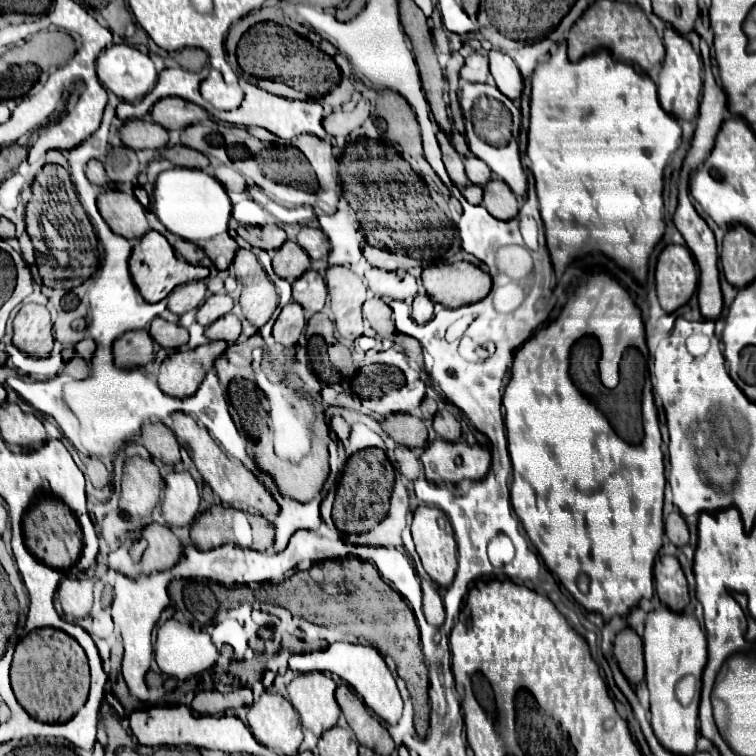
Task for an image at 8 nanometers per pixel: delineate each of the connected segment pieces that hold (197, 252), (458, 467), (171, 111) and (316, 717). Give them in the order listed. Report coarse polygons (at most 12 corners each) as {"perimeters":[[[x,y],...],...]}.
{"perimeters":[[[178,238],[173,248],[178,256],[200,264],[202,248]],[[430,442],[420,460],[436,484],[480,480],[490,468],[486,448]],[[168,96],[150,116],[166,130],[206,120],[208,112],[184,98]],[[324,672],[298,674],[288,698],[318,736],[336,726],[340,706]]]}

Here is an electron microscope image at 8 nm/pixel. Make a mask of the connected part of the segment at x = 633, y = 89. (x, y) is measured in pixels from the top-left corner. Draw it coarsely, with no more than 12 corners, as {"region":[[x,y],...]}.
{"region":[[566,42],[526,154],[556,276],[644,284],[680,144],[654,80]]}

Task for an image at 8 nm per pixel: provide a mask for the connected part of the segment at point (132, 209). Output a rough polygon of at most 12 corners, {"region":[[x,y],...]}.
{"region":[[108,188],[96,204],[108,226],[124,238],[150,230],[132,194]]}

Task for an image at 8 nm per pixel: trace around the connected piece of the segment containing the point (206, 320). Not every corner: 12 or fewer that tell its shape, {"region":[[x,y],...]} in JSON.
{"region":[[212,294],[196,310],[196,322],[212,324],[232,310],[228,294]]}

